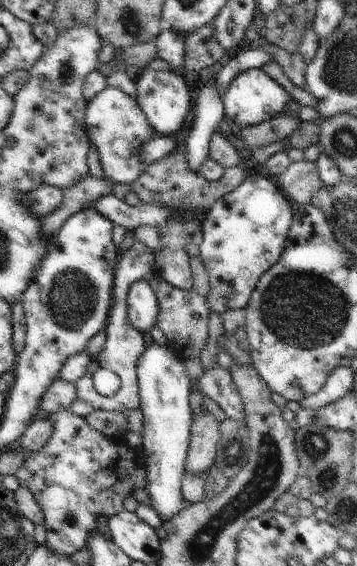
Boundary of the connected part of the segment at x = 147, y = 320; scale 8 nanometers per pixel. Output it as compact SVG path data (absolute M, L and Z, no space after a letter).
M141 278L141 280L133 284L129 291L127 302L128 317L135 330L140 333L143 332L143 334L150 332L158 323L160 308L148 280Z

